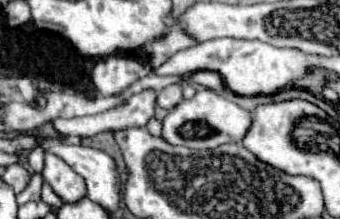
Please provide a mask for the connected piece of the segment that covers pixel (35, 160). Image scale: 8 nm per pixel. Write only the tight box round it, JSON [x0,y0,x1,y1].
[28,146,44,172]

